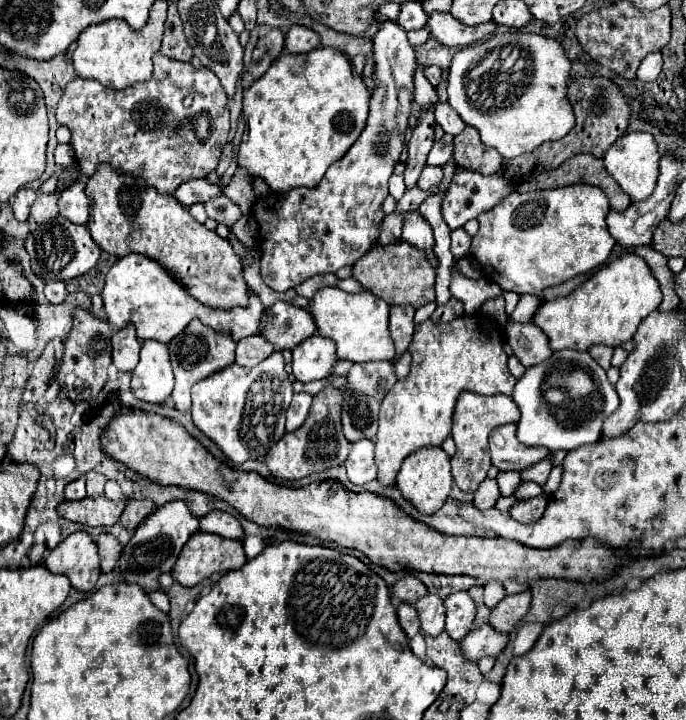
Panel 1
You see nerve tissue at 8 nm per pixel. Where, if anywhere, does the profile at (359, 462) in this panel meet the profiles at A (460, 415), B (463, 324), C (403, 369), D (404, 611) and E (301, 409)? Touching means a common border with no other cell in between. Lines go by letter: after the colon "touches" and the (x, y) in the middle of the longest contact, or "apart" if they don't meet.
A: apart
B: touches (374, 460)
C: apart
D: apart
E: apart

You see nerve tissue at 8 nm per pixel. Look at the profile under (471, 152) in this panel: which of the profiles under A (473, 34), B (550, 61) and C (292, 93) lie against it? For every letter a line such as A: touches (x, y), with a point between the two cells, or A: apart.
A: apart
B: touches (484, 143)
C: apart

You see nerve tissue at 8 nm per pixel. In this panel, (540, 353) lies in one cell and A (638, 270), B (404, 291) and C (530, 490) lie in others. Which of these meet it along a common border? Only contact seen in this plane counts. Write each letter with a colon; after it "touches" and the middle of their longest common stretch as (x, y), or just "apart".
A: touches (543, 334)
B: apart
C: apart

